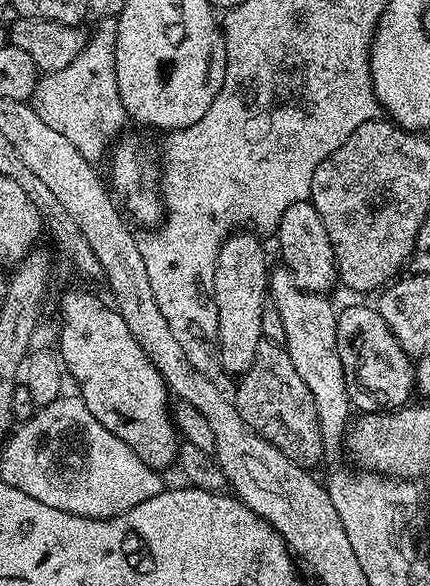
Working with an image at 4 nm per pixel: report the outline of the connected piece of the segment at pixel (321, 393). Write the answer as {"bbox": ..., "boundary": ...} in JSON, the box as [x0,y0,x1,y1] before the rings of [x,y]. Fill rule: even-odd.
{"bbox":[269,269,353,455],"boundary":[[[272,269],[269,274],[269,298],[281,316],[293,368],[297,368],[297,376],[305,380],[305,388],[313,392],[313,404],[317,404],[317,416],[321,424],[323,449],[328,455],[335,454],[344,445],[353,418],[353,407],[345,388],[345,372],[341,368],[341,356],[337,356],[337,310],[331,307],[330,297],[310,294],[297,288],[287,269],[278,269]]]}

